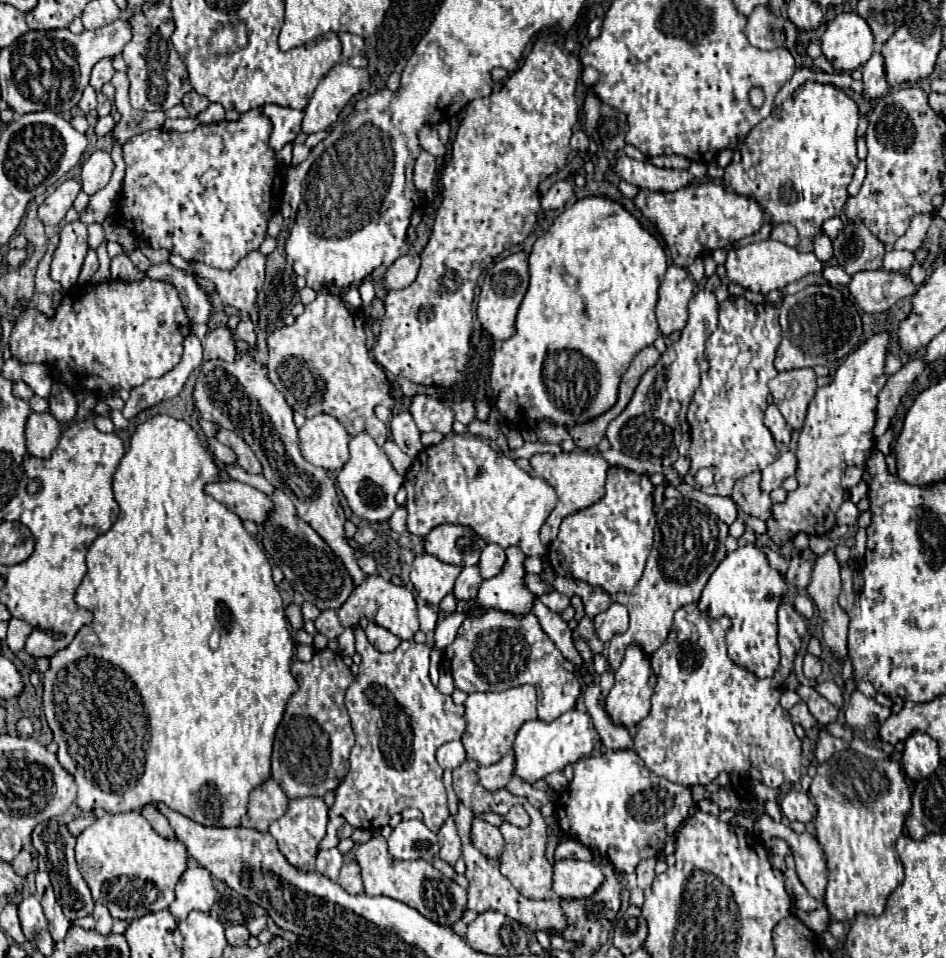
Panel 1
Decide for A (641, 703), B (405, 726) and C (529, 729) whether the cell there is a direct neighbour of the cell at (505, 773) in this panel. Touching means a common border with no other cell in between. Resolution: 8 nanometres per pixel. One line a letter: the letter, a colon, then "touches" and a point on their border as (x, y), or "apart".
A: apart
B: apart
C: touches (515, 761)

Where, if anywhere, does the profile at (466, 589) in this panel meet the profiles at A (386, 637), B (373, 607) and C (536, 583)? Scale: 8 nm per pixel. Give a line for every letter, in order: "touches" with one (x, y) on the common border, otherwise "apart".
A: apart
B: apart
C: apart

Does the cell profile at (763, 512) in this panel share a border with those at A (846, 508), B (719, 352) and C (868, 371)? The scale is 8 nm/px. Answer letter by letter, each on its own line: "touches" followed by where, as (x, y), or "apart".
A: apart
B: touches (741, 477)
C: touches (772, 512)

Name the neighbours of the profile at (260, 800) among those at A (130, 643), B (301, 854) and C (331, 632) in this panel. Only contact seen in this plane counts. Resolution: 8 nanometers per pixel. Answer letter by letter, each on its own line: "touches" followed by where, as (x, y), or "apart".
A: touches (248, 798)
B: touches (280, 816)
C: apart

